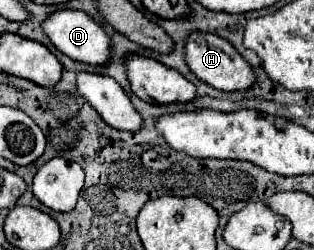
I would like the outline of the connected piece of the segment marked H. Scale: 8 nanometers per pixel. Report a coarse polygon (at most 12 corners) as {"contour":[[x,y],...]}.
{"contour":[[191,33],[185,63],[215,89],[255,83],[249,63],[217,35]]}

